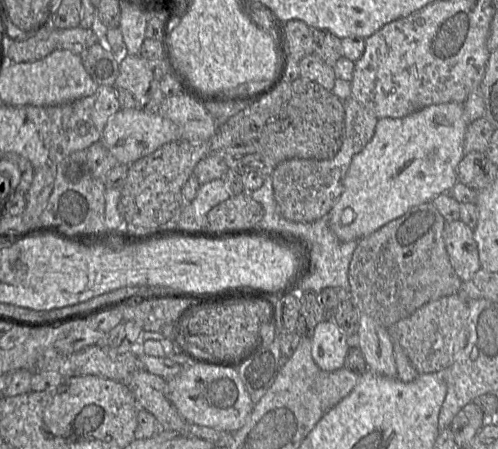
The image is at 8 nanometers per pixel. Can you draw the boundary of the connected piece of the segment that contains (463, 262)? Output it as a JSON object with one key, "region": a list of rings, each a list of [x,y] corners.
{"region":[[[461,220],[446,222],[443,231],[450,263],[462,282],[471,280],[481,268],[473,232],[474,229]]]}

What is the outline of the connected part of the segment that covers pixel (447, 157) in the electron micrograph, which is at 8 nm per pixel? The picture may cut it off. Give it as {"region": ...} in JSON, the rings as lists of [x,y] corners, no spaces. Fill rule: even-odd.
{"region":[[[449,102],[427,106],[421,110],[415,111],[403,118],[381,118],[375,127],[372,139],[366,146],[356,154],[350,163],[348,171],[343,181],[343,191],[328,213],[328,224],[335,236],[342,242],[358,241],[369,236],[385,224],[397,219],[408,212],[411,208],[431,201],[436,196],[447,193],[458,181],[457,167],[465,155],[464,138],[468,127],[468,123],[463,115],[463,103]]]}

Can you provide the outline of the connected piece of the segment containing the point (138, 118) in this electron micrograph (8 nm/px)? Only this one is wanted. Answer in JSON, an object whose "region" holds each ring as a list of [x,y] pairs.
{"region":[[[141,108],[120,109],[112,115],[102,133],[100,142],[117,159],[119,164],[128,164],[145,157],[162,145],[181,140],[179,127],[159,113]]]}

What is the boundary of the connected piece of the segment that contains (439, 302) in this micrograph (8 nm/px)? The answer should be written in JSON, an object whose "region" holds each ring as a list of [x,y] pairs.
{"region":[[[458,294],[431,301],[412,315],[387,328],[394,343],[398,343],[419,374],[438,373],[448,368],[467,343],[468,302]]]}

